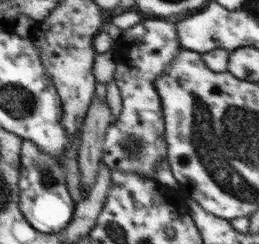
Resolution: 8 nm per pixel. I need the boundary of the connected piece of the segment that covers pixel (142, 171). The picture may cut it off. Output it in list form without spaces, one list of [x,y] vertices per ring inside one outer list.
[[[151,19],[151,21],[141,21],[133,27],[124,29],[121,37],[114,41],[112,47],[114,59],[116,60],[116,69],[114,71],[115,85],[121,92],[122,111],[117,121],[112,121],[103,141],[103,153],[101,161],[105,162],[111,171],[123,170],[124,172],[135,172],[143,178],[153,179],[151,174],[155,172],[155,166],[159,160],[167,159],[167,143],[164,135],[164,113],[162,110],[161,99],[155,88],[157,77],[161,77],[171,61],[175,61],[177,53],[184,49],[177,36],[177,24],[170,19],[161,21],[161,19]]]

